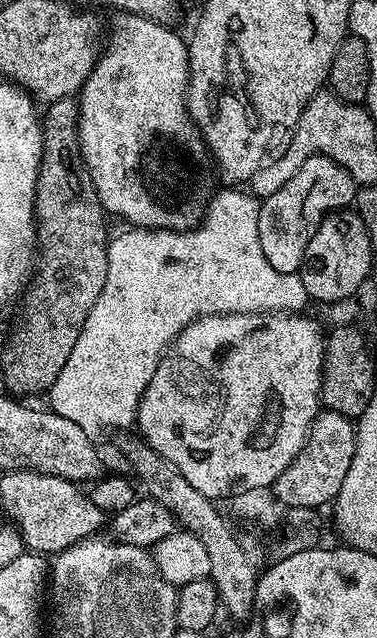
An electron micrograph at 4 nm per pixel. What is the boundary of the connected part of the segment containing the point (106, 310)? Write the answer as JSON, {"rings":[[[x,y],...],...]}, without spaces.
{"rings":[[[225,188],[229,190],[218,189],[210,198],[208,206],[205,207],[205,216],[201,219],[199,225],[192,230],[143,230],[140,228],[125,228],[122,234],[114,233],[109,239],[109,251],[107,252],[107,284],[103,284],[103,292],[99,292],[99,296],[95,300],[95,304],[91,304],[91,312],[87,312],[87,320],[83,320],[83,332],[79,332],[79,340],[75,340],[75,348],[71,348],[71,356],[67,356],[67,364],[63,364],[63,372],[59,372],[59,376],[55,376],[55,384],[50,386],[47,391],[48,409],[59,416],[67,416],[67,420],[75,420],[75,424],[79,424],[79,428],[86,430],[90,438],[97,440],[104,430],[117,430],[120,426],[132,427],[137,421],[137,409],[141,403],[141,397],[143,392],[147,388],[147,384],[151,384],[151,376],[155,376],[155,368],[161,362],[161,357],[165,355],[166,350],[173,345],[173,341],[179,336],[179,332],[183,332],[183,328],[190,326],[196,318],[204,318],[206,314],[276,314],[278,312],[301,312],[306,309],[305,305],[310,305],[311,299],[307,288],[303,288],[303,280],[300,273],[284,274],[283,272],[277,272],[275,268],[271,268],[271,264],[267,264],[267,256],[263,256],[263,248],[259,244],[259,208],[261,202],[258,201],[252,193],[246,192],[241,188]]]}

